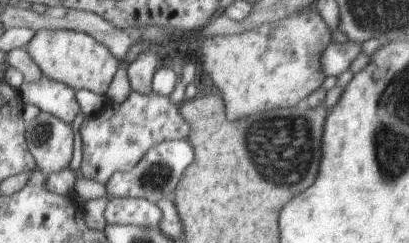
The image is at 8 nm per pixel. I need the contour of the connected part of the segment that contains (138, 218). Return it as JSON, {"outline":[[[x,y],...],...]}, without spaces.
{"outline":[[[114,197],[104,209],[108,225],[137,225],[137,227],[159,226],[163,211],[148,199]]]}

